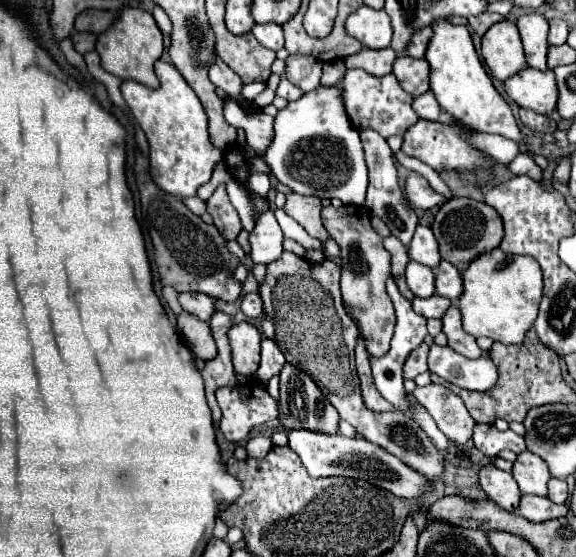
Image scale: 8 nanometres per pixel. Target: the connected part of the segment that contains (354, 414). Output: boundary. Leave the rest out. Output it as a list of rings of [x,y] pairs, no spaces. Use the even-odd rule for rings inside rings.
[[[283,252],[279,260],[267,264],[267,274],[259,288],[263,300],[263,334],[277,342],[289,364],[309,374],[323,394],[327,392],[327,400],[337,408],[341,418],[355,426],[365,440],[395,454],[427,478],[439,478],[443,474],[443,456],[411,416],[401,412],[373,412],[363,404],[355,370],[357,328],[343,310],[339,276],[327,278],[327,260],[311,264],[313,274],[323,274],[323,286],[309,286],[309,264],[291,252]]]

